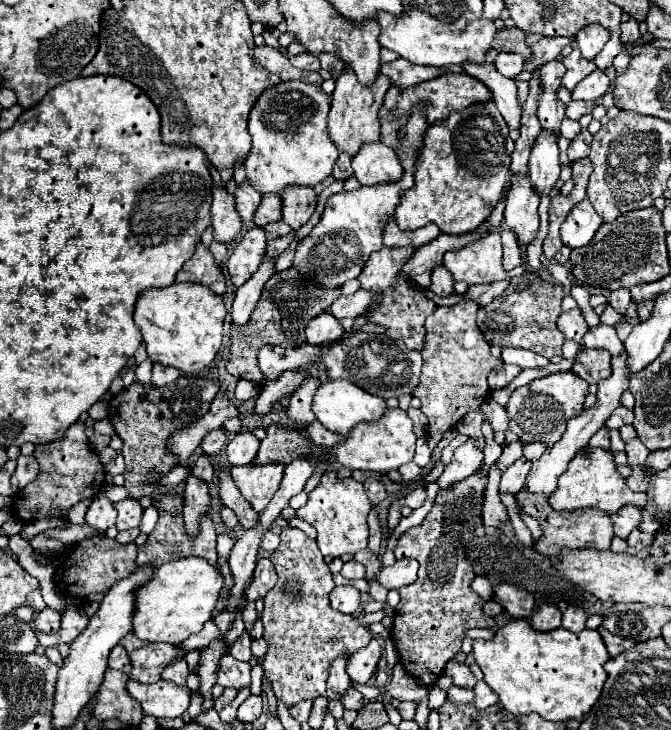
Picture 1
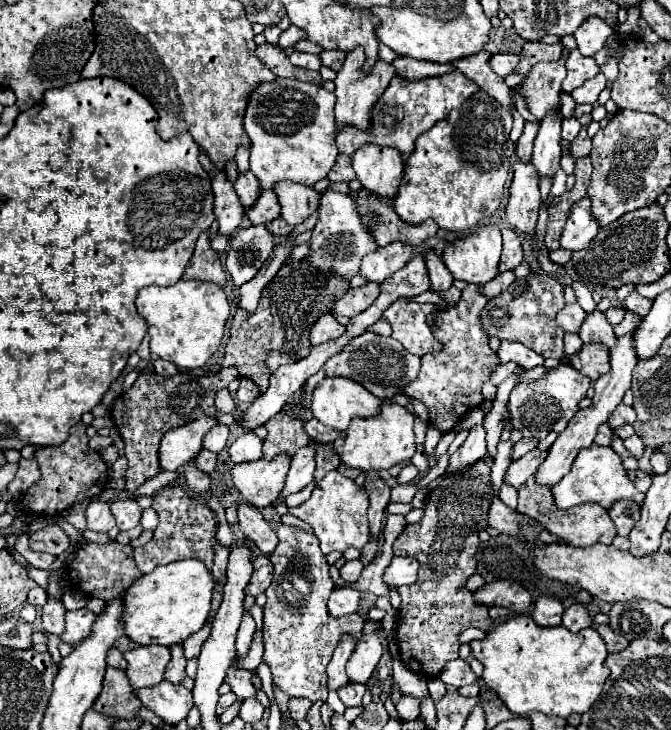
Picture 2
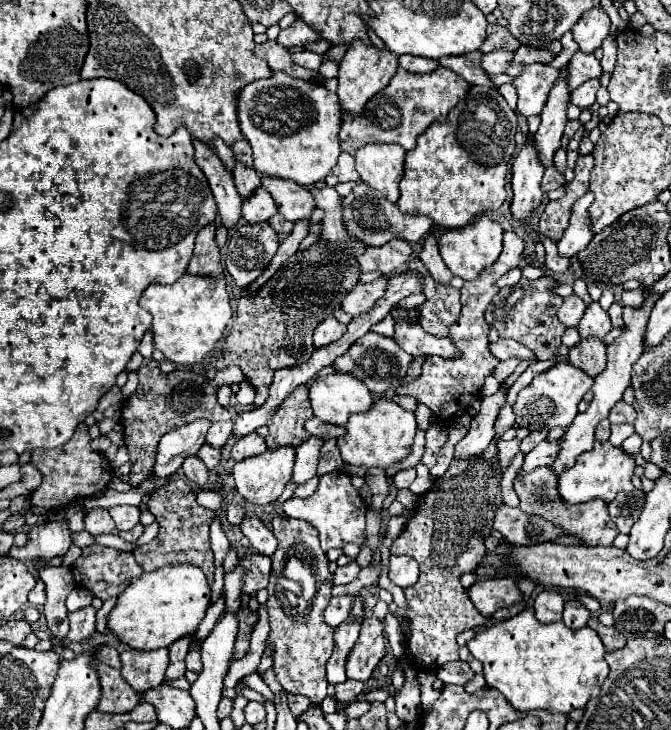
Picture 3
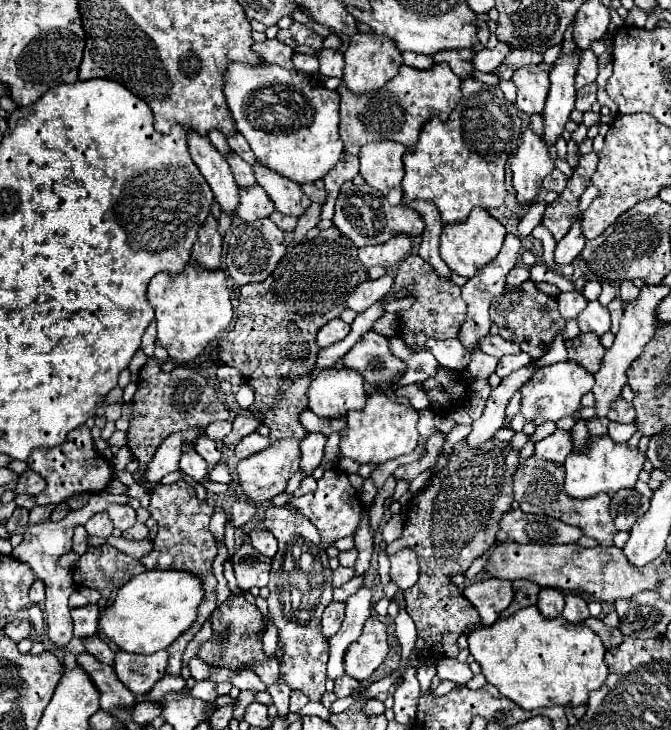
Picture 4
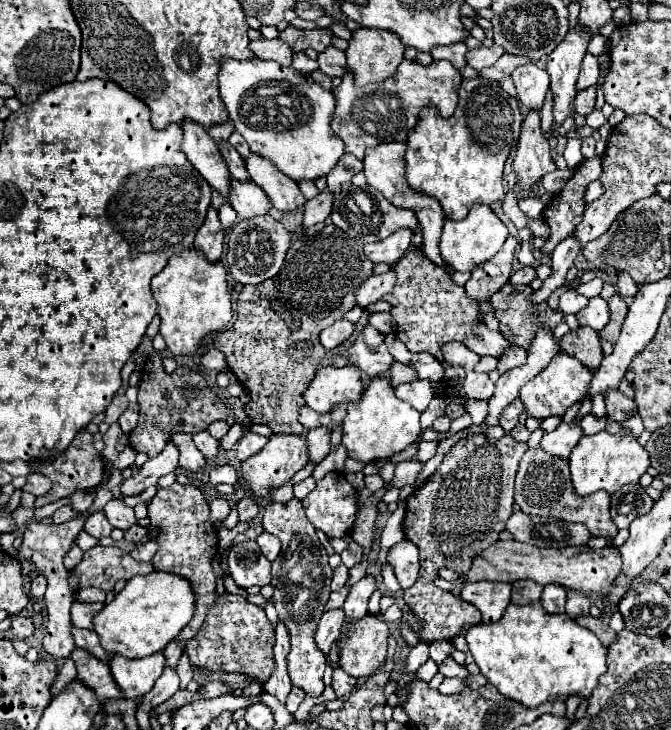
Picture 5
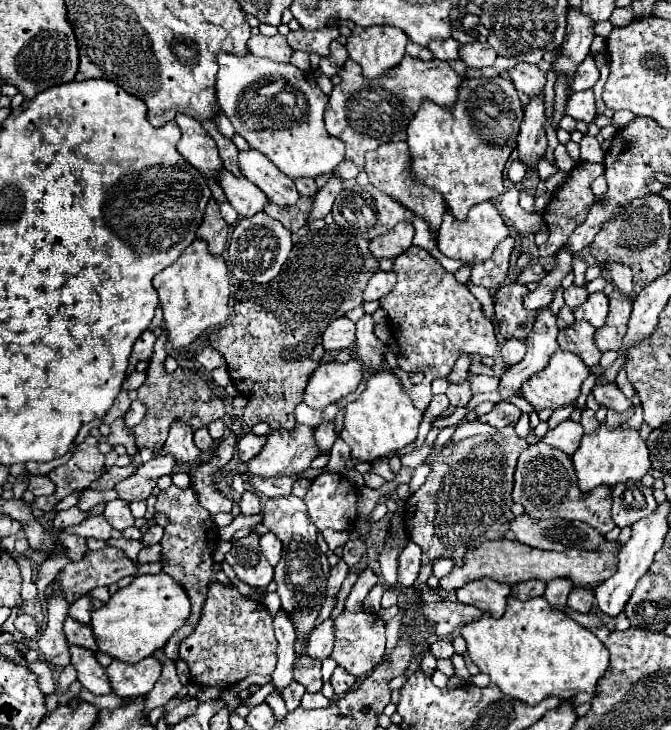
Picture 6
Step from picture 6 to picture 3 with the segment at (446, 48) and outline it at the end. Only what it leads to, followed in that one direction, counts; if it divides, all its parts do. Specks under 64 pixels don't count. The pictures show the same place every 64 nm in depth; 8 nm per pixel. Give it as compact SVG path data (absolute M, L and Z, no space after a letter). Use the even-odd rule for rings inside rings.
M468 52L464 56L444 56L440 58L438 62L450 70L454 70L458 76L462 76L466 82L470 84L482 84L482 86L490 86L490 88L496 88L490 80L488 80L488 74L482 72L480 68L480 56L482 52Z

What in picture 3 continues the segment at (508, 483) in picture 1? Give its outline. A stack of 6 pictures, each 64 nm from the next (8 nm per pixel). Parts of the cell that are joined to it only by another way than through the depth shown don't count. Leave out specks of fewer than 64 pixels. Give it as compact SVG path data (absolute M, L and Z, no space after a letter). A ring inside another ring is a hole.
M544 440L544 442L540 442L532 452L526 454L524 466L520 468L518 476L532 472L536 466L550 466L550 464L554 464L558 452L560 452L560 440L554 440L554 442Z

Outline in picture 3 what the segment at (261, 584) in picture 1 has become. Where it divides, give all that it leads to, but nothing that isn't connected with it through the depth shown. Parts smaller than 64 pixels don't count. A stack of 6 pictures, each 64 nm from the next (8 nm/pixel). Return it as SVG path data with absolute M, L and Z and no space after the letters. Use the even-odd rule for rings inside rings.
M254 552L240 554L240 564L244 564L246 576L244 576L244 586L242 590L248 594L254 594L262 588L268 586L268 576L270 576L270 558Z

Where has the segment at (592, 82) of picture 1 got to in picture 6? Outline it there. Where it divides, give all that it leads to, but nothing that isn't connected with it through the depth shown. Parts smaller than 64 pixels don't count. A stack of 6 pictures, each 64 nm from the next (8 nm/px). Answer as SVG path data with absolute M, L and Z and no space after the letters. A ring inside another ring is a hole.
M584 90L584 92L572 94L568 104L566 104L566 114L572 116L574 120L582 120L582 122L590 124L594 120L594 116L596 116L592 90Z

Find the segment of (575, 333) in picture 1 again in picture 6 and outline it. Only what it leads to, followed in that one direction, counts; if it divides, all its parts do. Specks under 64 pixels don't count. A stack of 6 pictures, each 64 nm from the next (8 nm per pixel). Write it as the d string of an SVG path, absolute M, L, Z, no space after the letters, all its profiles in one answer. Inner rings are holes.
M570 286L564 290L564 300L566 300L566 306L568 308L576 308L580 304L584 304L584 300L588 298L588 290L586 286Z

